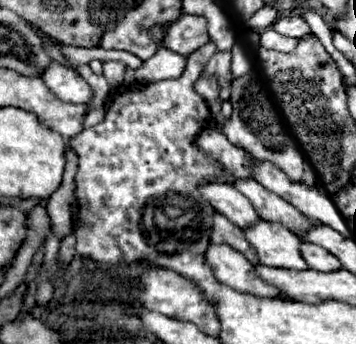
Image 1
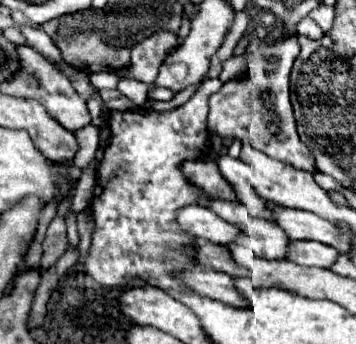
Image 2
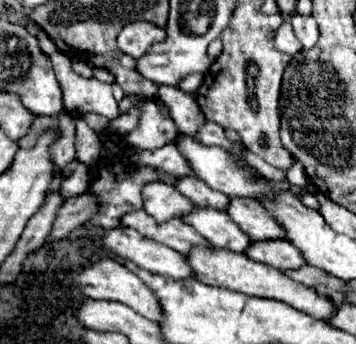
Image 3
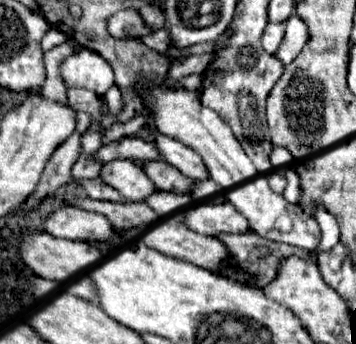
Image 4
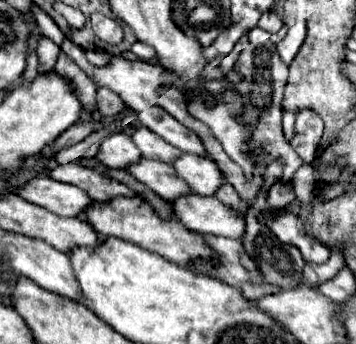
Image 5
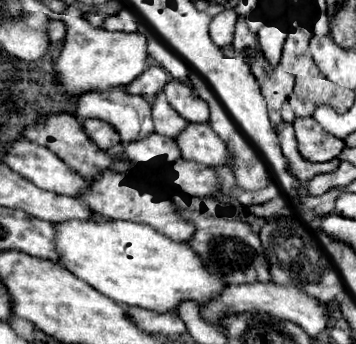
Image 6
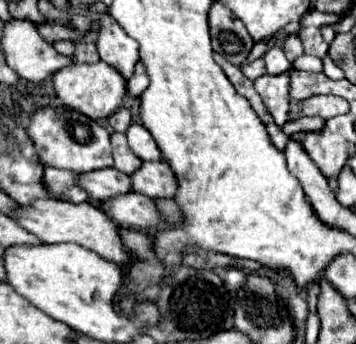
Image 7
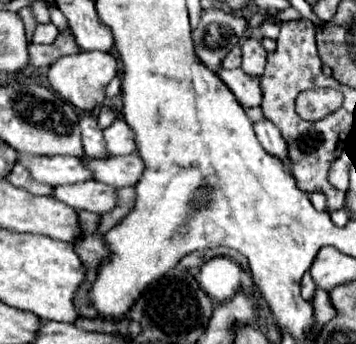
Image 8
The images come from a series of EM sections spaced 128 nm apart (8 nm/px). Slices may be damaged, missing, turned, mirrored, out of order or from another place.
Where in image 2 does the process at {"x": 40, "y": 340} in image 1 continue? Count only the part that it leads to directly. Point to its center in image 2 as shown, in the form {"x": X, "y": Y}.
{"x": 3, "y": 335}

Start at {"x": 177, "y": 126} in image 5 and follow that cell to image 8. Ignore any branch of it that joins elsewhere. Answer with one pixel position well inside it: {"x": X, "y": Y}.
{"x": 120, "y": 139}

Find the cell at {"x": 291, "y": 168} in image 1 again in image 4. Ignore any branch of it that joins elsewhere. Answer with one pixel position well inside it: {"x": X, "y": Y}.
{"x": 236, "y": 84}

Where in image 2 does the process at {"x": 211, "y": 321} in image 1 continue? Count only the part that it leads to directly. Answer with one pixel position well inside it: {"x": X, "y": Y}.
{"x": 147, "y": 306}

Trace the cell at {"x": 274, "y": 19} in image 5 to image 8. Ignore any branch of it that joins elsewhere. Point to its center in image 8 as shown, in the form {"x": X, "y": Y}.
{"x": 254, "y": 58}

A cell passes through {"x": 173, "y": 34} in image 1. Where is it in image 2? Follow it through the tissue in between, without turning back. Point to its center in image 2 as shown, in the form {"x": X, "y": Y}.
{"x": 209, "y": 29}

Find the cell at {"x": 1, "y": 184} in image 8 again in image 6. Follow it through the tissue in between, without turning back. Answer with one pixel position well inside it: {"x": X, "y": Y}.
{"x": 114, "y": 197}

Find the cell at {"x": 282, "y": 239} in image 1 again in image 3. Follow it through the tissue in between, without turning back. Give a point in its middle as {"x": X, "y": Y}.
{"x": 215, "y": 226}

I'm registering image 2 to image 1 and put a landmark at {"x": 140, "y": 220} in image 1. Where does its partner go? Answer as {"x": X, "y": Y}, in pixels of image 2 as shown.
{"x": 148, "y": 251}

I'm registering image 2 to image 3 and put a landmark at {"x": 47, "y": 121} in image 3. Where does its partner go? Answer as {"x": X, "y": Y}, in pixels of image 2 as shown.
{"x": 63, "y": 134}

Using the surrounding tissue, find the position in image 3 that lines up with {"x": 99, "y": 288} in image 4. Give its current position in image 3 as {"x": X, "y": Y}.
{"x": 135, "y": 322}

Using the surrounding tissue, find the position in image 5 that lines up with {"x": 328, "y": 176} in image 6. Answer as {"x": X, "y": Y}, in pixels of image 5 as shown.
{"x": 318, "y": 167}

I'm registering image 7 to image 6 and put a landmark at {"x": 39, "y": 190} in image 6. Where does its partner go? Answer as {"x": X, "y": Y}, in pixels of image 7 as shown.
{"x": 13, "y": 230}

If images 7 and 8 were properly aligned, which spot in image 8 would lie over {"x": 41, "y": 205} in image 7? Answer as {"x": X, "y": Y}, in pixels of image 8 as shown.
{"x": 23, "y": 198}

